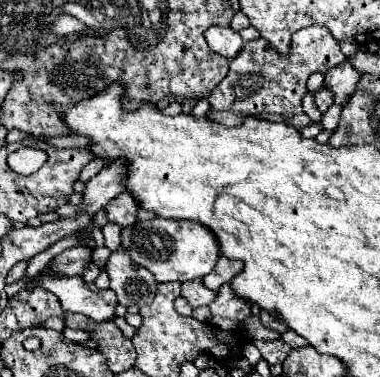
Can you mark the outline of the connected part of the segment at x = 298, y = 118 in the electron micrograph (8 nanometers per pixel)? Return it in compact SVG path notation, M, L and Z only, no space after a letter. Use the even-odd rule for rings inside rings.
M306 27L292 35L292 47L286 57L278 55L266 39L256 39L244 43L240 55L230 61L228 75L208 97L208 103L214 111L234 111L234 113L278 113L294 129L310 125L310 117L302 109L302 97L308 93L306 81L312 73L326 73L338 63L346 61L344 53L338 47L338 41L326 31L326 27Z

